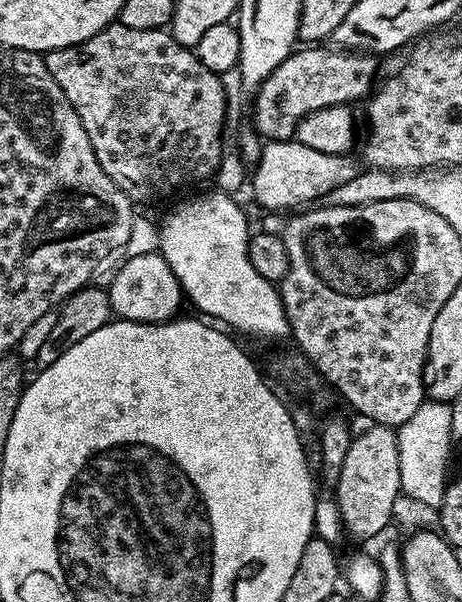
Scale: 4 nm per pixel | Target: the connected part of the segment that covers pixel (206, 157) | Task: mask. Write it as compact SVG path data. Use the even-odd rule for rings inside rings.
M115 22L109 24L104 30L100 30L100 34L96 34L84 42L45 53L44 59L52 78L56 78L60 90L64 90L72 110L76 110L76 114L88 134L88 142L92 142L96 162L100 162L104 174L108 174L108 178L112 178L112 182L116 182L116 186L120 186L120 190L124 190L124 194L135 205L158 204L161 200L170 199L170 201L173 201L175 198L189 193L191 191L189 188L193 184L202 184L206 179L210 180L217 173L224 153L222 132L224 133L224 129L227 127L226 98L222 77L219 73L208 70L208 66L204 66L200 62L197 51L181 45L166 28L132 30L128 26Z

